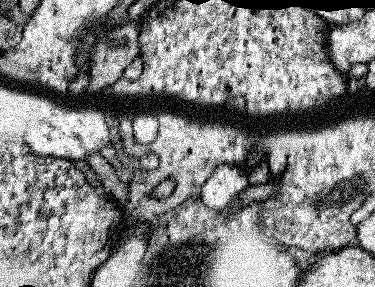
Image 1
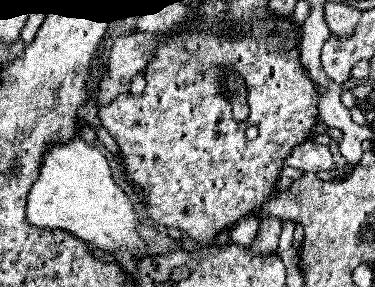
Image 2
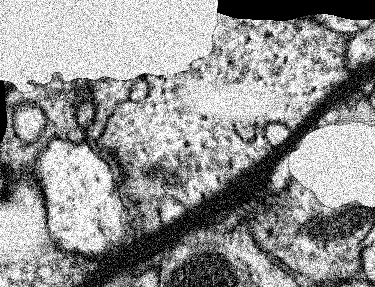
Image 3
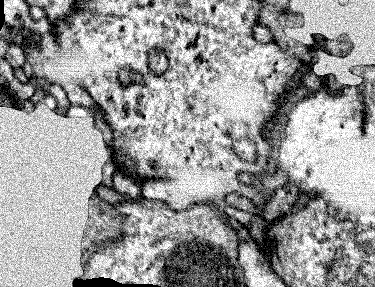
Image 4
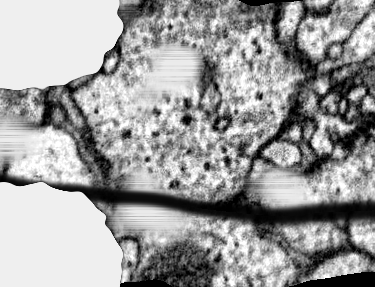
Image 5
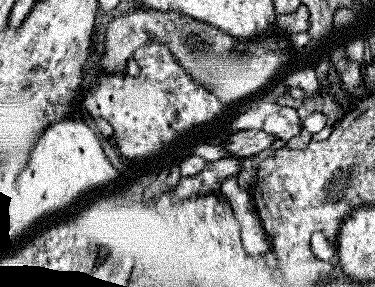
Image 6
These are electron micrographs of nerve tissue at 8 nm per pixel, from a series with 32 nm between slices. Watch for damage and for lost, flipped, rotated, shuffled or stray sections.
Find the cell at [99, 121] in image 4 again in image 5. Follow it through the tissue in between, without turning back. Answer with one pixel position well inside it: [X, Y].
[260, 165]

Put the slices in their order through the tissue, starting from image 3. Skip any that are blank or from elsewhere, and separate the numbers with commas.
3, 1, 4, 5, 2, 6

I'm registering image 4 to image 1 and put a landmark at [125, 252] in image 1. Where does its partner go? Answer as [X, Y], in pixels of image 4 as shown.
[257, 260]

